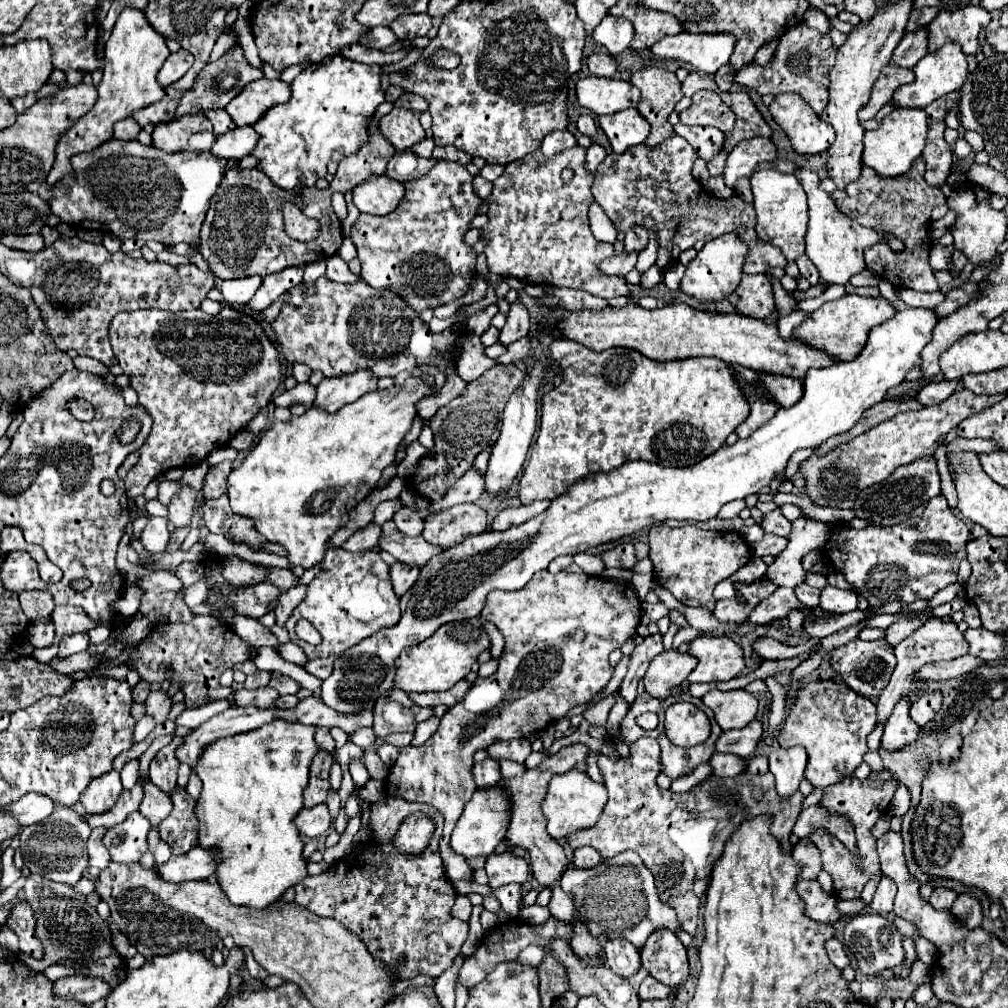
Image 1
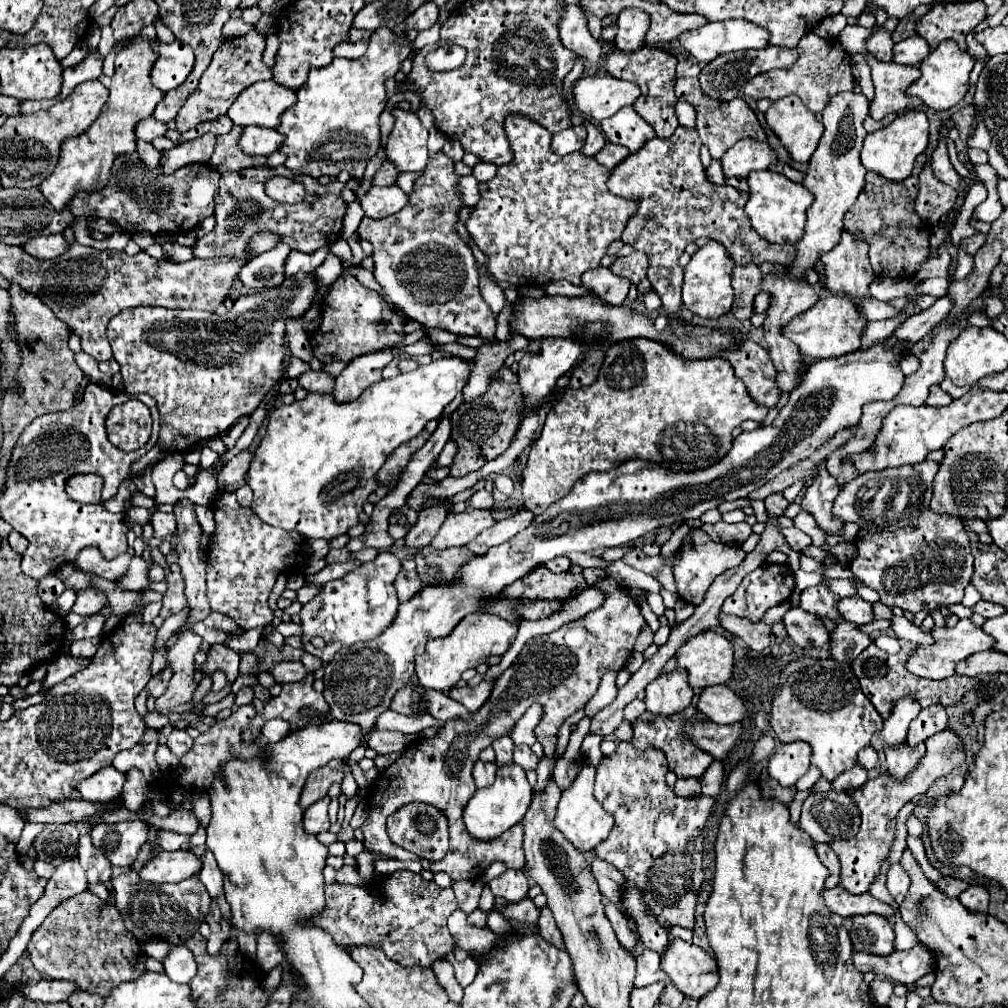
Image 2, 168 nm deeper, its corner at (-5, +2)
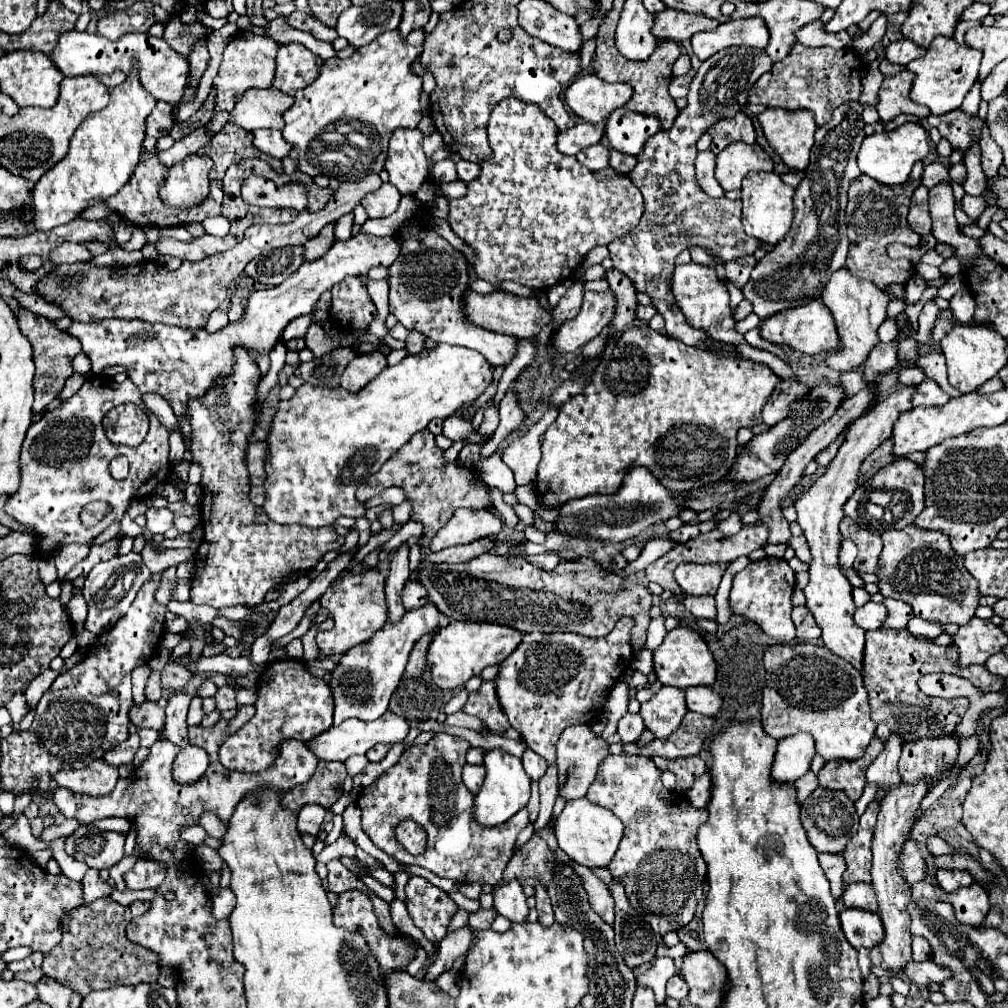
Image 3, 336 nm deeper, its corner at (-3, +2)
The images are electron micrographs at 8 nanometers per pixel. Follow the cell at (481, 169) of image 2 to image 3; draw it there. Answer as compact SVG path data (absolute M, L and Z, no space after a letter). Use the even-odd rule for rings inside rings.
M460 160L456 168L458 168L458 178L464 182L472 182L480 174L480 164L472 164L468 160Z

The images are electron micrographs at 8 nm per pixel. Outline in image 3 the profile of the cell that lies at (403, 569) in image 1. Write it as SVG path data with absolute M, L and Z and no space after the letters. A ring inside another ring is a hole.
M408 580L404 590L402 590L402 602L404 602L406 610L420 608L420 606L428 604L428 594L426 594L426 590L424 590L424 586L420 582Z

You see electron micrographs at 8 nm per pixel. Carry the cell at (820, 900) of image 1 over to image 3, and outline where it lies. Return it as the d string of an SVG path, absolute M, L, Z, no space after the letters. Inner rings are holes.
M864 882L850 884L844 890L840 902L844 908L860 908L860 910L868 910L868 912L878 912L874 888L870 884L864 884Z

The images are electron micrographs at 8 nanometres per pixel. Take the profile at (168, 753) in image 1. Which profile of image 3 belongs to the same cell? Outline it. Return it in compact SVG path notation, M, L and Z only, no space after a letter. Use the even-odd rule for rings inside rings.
M176 692L166 706L166 724L160 730L162 738L184 748L188 744L188 724L186 724L186 712L190 706L190 696Z

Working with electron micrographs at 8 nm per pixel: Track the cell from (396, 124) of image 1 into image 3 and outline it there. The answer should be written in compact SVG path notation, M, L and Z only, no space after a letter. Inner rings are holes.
M396 128L390 138L384 168L390 174L390 184L402 194L414 194L428 176L422 140L424 134L418 128Z

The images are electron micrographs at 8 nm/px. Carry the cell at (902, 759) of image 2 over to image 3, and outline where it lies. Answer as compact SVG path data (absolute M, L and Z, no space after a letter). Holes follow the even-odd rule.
M918 780L916 784L908 784L908 782L900 782L898 786L892 786L892 790L886 790L884 798L880 800L882 808L878 814L878 824L876 824L876 832L874 832L874 840L872 840L872 886L876 890L876 898L878 898L878 906L880 906L880 918L884 924L884 942L880 944L882 950L882 958L888 964L890 970L900 972L900 966L904 966L904 962L908 962L912 958L910 952L910 942L912 942L912 934L910 934L910 918L906 912L906 906L910 902L910 888L904 884L904 880L898 876L896 872L896 860L900 856L902 844L910 838L910 826L914 820L914 814L918 810L920 800L926 796L926 782Z

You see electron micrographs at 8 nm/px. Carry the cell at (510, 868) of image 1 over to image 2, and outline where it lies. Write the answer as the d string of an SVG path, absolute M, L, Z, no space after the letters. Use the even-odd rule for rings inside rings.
M506 870L496 880L490 882L490 890L496 898L504 898L506 902L514 904L526 898L528 894L528 880L522 870Z

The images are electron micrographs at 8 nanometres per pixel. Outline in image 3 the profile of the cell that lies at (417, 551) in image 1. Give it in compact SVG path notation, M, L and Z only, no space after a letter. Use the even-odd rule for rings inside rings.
M494 554L476 556L464 566L468 568L468 572L458 572L452 566L436 566L436 564L420 570L420 582L428 590L430 602L434 602L448 620L496 622L496 624L512 626L512 628L520 630L522 634L528 634L528 632L576 632L582 636L600 638L600 636L606 636L608 632L612 632L614 624L622 616L630 616L630 618L634 618L634 628L630 634L631 646L635 650L645 647L648 624L650 624L648 610L652 606L650 590L628 578L622 578L618 574L604 570L598 562L594 562L590 558L580 558L578 562L562 560L560 566L556 566L556 570L552 570L552 572L532 566L522 556L520 558L504 558L504 556L494 556Z

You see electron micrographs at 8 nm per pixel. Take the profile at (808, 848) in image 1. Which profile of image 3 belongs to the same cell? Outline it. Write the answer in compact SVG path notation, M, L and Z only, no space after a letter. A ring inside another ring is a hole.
M824 852L824 854L818 854L820 858L820 866L824 868L828 880L830 880L830 892L832 896L838 900L840 894L844 892L844 882L842 882L842 874L844 874L844 858L840 854L830 854L830 852Z

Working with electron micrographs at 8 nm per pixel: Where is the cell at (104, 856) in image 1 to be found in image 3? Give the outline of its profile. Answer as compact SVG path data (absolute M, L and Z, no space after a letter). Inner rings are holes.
M90 868L82 880L82 886L84 886L84 900L86 902L92 902L92 900L98 900L98 898L104 898L112 892L112 888L100 878L100 872Z

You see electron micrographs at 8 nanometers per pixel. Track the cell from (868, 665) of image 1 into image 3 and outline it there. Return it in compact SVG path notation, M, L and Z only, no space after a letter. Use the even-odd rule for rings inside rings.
M868 630L866 632L866 650L864 650L864 668L862 680L870 696L872 720L878 730L876 736L882 740L888 738L890 732L900 732L902 742L916 742L924 736L936 738L940 734L954 734L954 726L966 714L966 698L956 700L938 700L920 692L918 678L932 674L960 674L968 678L982 692L1002 690L1004 678L990 674L984 666L968 666L964 670L956 670L956 648L954 646L936 646L930 640L918 642L908 630Z

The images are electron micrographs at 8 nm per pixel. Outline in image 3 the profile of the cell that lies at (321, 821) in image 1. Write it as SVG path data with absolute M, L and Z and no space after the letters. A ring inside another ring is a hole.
M320 804L302 806L302 810L298 812L298 830L312 834L312 836L318 836L324 816L326 816L326 808Z

